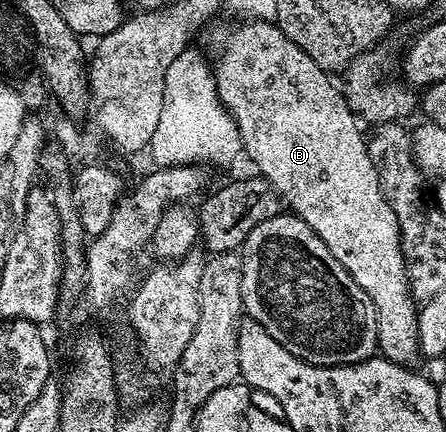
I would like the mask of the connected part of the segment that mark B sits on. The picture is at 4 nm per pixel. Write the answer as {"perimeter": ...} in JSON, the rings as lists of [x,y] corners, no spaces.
{"perimeter":[[[244,19],[241,22],[241,25],[234,26],[221,39],[220,50],[216,53],[216,61],[214,60],[214,76],[216,79],[216,93],[220,97],[220,102],[228,108],[240,132],[240,143],[243,152],[246,154],[246,157],[248,153],[249,159],[256,164],[255,172],[259,176],[265,177],[276,188],[276,192],[282,198],[283,204],[295,216],[300,217],[302,223],[306,223],[306,227],[310,227],[310,231],[314,231],[314,235],[318,235],[318,239],[322,239],[322,243],[326,243],[326,247],[330,247],[330,255],[334,255],[334,259],[338,259],[338,263],[342,263],[342,267],[346,267],[346,271],[354,279],[354,283],[358,283],[358,287],[362,287],[370,295],[370,299],[376,308],[376,316],[380,322],[379,352],[388,361],[409,367],[415,366],[417,364],[415,361],[418,359],[421,360],[422,357],[420,341],[418,339],[418,305],[412,296],[412,291],[408,284],[408,266],[404,263],[404,252],[400,246],[398,219],[394,215],[390,203],[384,198],[384,192],[380,186],[380,170],[376,162],[370,159],[366,133],[360,130],[361,122],[348,105],[341,86],[337,82],[335,85],[328,78],[331,77],[329,70],[323,69],[318,63],[314,63],[314,59],[310,59],[310,55],[306,55],[306,51],[302,51],[302,47],[298,47],[298,43],[291,41],[280,30],[279,25],[272,21],[262,21],[259,19]]]}

